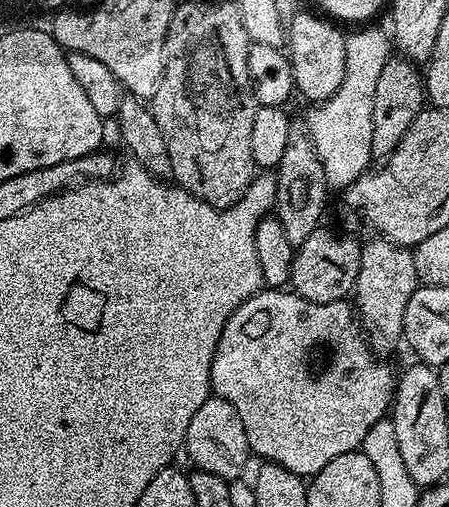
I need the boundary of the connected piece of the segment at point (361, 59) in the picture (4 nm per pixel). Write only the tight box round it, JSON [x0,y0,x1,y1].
[305,26,393,190]

